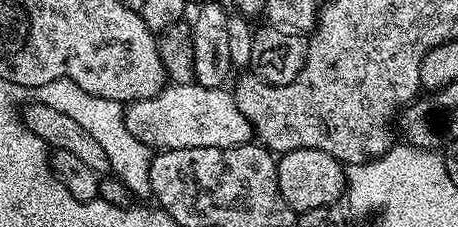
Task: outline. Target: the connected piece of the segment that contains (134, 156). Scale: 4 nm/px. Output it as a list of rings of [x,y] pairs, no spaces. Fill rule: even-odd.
[[[69,77],[58,79],[54,83],[46,83],[41,89],[35,90],[35,100],[42,105],[54,107],[54,111],[62,111],[74,119],[74,123],[85,128],[90,132],[90,136],[100,144],[102,151],[106,151],[108,168],[111,176],[118,178],[132,192],[133,198],[146,199],[152,197],[150,187],[150,163],[154,156],[153,150],[140,139],[136,139],[127,130],[124,122],[124,112],[121,102],[102,99],[82,91],[78,83],[74,83]]]

